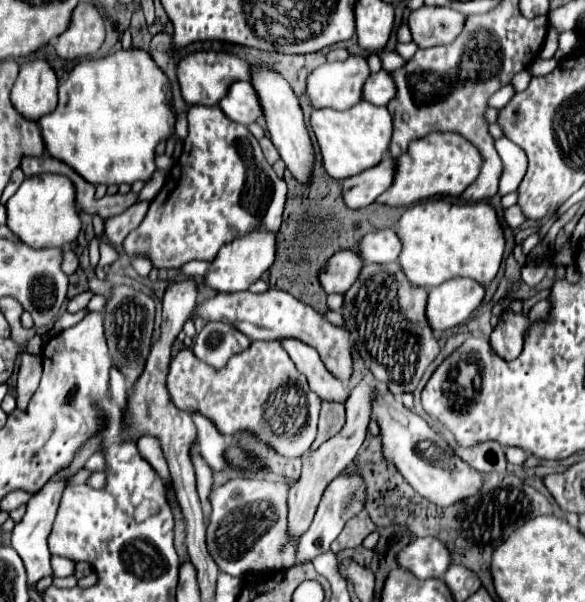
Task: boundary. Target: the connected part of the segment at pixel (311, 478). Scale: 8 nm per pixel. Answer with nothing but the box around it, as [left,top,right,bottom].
[289,379,375,537]

